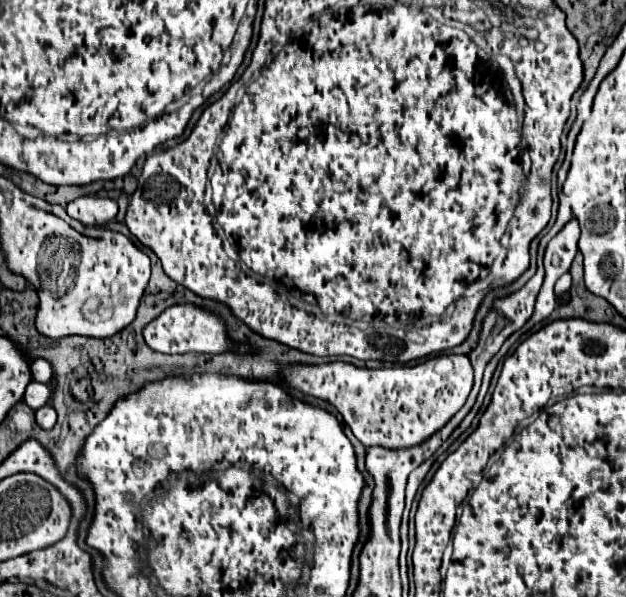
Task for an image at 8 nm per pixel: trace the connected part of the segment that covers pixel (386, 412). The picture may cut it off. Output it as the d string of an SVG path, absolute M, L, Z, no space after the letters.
M445 351L413 367L389 369L365 369L345 361L321 365L291 363L279 369L279 379L291 389L329 401L365 447L381 445L399 449L431 437L463 407L473 387L473 367L467 355Z

